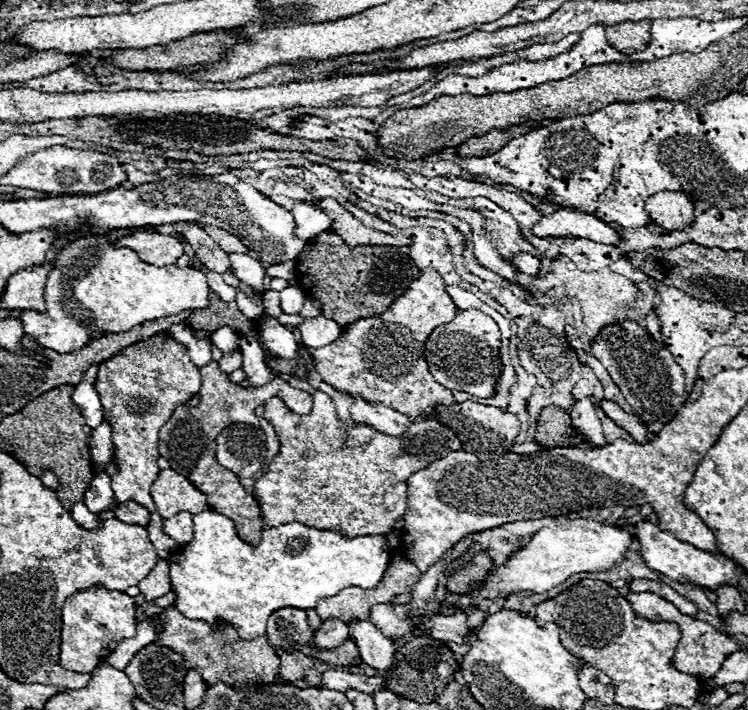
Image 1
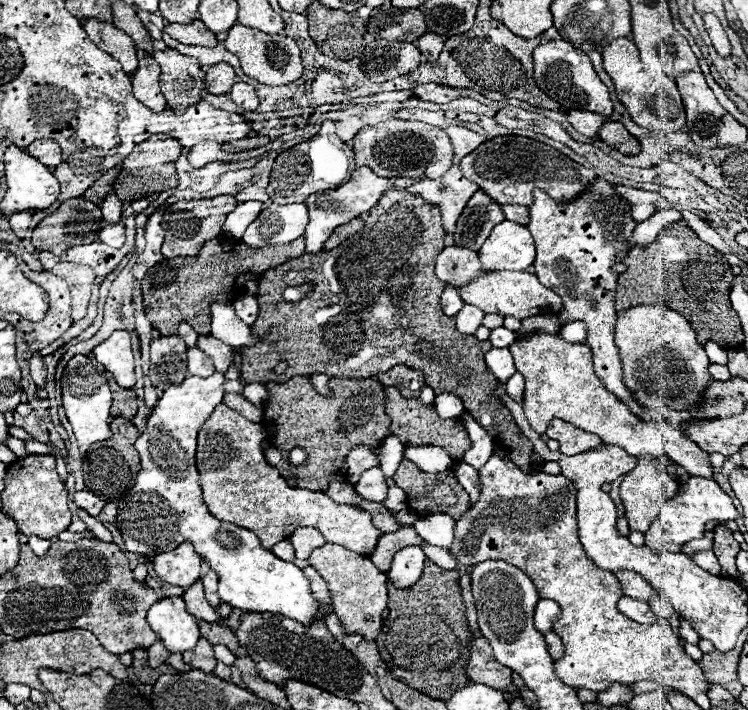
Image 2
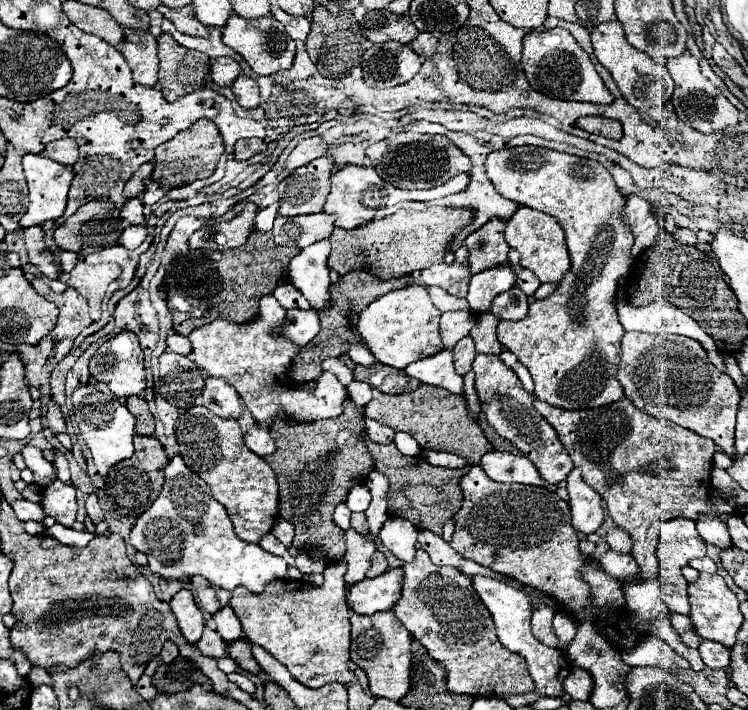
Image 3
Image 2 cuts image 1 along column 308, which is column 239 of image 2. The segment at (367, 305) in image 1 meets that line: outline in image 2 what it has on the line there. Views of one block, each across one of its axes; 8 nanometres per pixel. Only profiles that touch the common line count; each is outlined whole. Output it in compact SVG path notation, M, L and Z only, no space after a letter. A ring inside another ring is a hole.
M214 238L196 256L176 256L152 266L142 280L144 312L160 334L178 334L178 324L188 322L200 336L210 334L210 302L232 302L244 296L244 282L258 282L260 276L290 258L304 254L304 238L282 246L250 248L236 238Z

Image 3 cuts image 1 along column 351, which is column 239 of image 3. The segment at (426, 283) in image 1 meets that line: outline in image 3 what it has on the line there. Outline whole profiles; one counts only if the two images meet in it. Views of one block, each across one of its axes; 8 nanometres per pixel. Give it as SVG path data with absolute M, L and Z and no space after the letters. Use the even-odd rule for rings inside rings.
M272 294L262 296L260 312L252 322L236 324L226 320L216 320L196 328L188 336L194 352L192 358L208 374L226 378L228 384L232 384L240 394L246 408L252 412L252 418L260 420L260 424L264 424L266 428L276 416L284 416L296 422L334 418L336 414L342 412L342 402L348 398L346 386L354 380L353 372L339 358L329 358L324 360L322 368L330 372L324 372L316 380L316 390L314 392L298 390L296 384L288 378L286 368L292 364L300 348L292 348L288 340L280 340L280 336L272 336L272 332L268 332L268 328L276 328L276 324L280 324L284 316L286 310L278 304L278 300Z

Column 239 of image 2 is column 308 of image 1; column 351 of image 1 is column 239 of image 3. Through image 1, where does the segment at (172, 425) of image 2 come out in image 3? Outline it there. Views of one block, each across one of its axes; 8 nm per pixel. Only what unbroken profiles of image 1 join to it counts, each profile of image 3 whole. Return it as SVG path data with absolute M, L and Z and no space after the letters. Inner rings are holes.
M180 454L170 458L164 466L164 476L166 480L160 496L138 516L130 532L132 546L148 556L148 568L152 572L172 580L204 576L212 586L230 592L244 586L254 594L264 592L270 582L286 578L288 564L284 558L262 550L258 544L240 540L234 534L224 506L212 498L208 484L184 464Z

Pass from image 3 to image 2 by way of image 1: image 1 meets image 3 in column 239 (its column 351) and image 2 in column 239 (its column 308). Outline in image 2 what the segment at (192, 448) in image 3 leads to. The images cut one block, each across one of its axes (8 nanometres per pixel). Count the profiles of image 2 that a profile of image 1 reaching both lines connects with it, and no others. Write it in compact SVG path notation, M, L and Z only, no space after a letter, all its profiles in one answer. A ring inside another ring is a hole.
M224 402L214 408L198 432L196 448L200 486L210 512L224 522L234 522L240 528L252 530L264 548L272 548L280 540L290 538L296 528L314 526L324 534L326 542L370 556L378 536L382 536L382 532L374 528L370 514L350 504L338 504L322 492L290 488L280 472L266 462L260 446L264 440L266 432L260 424L246 420Z

